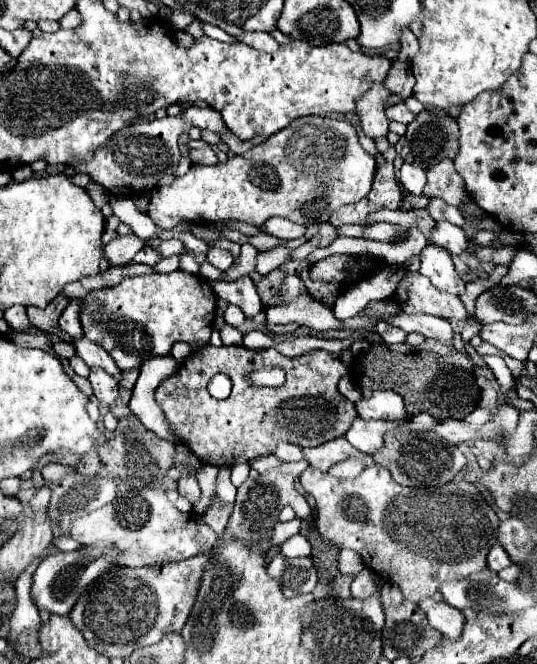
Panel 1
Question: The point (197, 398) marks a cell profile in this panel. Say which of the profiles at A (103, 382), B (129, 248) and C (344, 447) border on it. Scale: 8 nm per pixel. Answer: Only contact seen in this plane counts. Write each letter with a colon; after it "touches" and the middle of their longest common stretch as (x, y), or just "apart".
A: apart
B: apart
C: touches (324, 442)

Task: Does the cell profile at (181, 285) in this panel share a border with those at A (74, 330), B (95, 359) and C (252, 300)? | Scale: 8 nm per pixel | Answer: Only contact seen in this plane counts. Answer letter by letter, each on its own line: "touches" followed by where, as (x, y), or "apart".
A: touches (79, 318)
B: touches (105, 350)
C: touches (214, 292)

